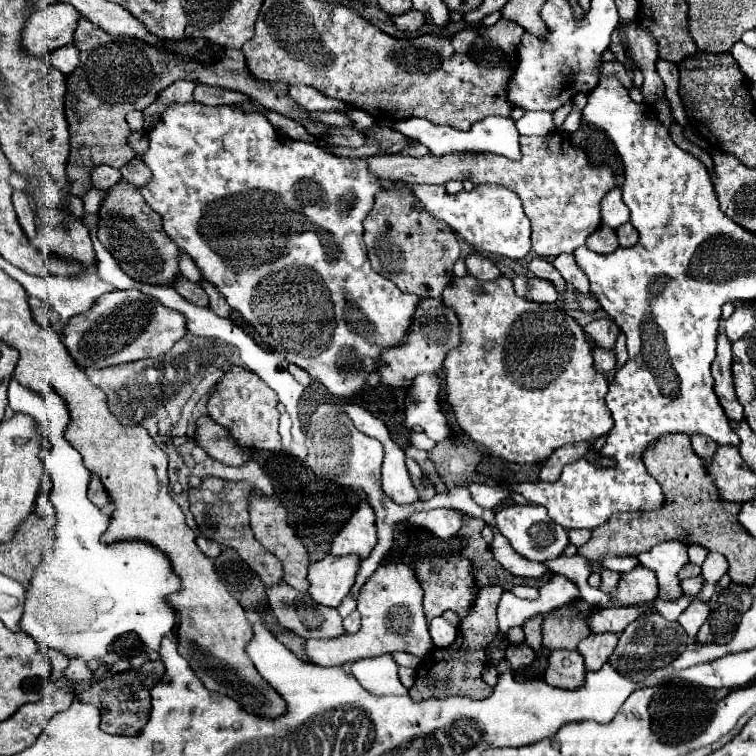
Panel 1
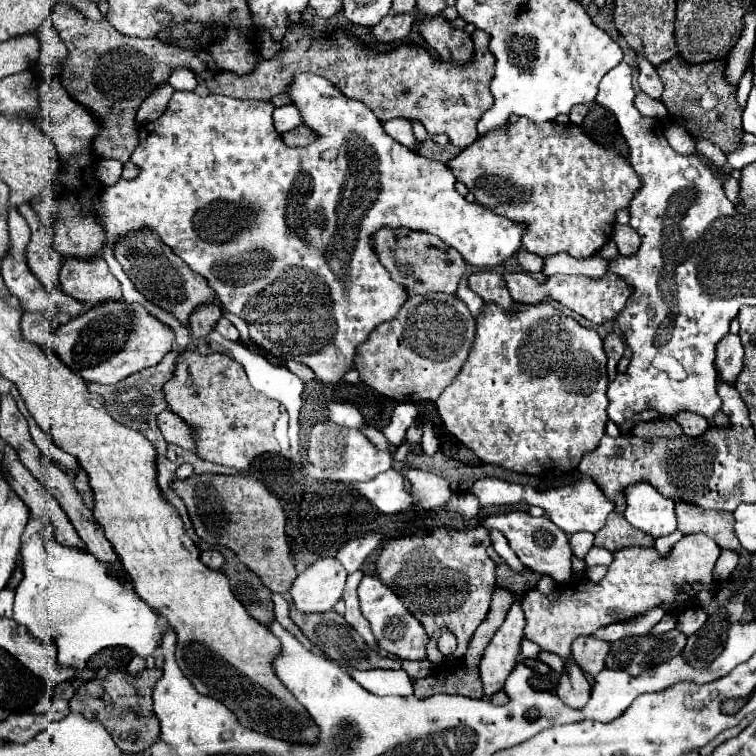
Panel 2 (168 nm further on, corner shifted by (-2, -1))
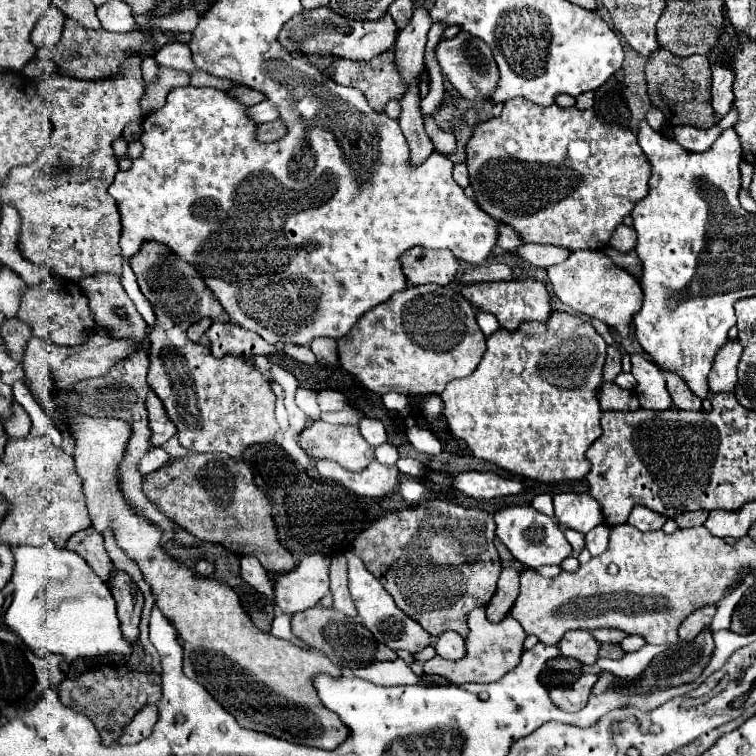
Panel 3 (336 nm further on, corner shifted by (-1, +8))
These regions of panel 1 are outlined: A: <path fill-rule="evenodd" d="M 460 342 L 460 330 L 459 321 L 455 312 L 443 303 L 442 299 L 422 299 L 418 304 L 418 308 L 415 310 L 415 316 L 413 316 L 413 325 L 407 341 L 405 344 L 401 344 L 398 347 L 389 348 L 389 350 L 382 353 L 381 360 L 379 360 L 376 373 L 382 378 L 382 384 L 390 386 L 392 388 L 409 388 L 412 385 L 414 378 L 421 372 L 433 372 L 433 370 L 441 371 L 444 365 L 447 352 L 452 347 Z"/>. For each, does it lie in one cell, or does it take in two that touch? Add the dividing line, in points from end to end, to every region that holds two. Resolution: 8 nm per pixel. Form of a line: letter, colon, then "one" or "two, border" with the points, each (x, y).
A: one

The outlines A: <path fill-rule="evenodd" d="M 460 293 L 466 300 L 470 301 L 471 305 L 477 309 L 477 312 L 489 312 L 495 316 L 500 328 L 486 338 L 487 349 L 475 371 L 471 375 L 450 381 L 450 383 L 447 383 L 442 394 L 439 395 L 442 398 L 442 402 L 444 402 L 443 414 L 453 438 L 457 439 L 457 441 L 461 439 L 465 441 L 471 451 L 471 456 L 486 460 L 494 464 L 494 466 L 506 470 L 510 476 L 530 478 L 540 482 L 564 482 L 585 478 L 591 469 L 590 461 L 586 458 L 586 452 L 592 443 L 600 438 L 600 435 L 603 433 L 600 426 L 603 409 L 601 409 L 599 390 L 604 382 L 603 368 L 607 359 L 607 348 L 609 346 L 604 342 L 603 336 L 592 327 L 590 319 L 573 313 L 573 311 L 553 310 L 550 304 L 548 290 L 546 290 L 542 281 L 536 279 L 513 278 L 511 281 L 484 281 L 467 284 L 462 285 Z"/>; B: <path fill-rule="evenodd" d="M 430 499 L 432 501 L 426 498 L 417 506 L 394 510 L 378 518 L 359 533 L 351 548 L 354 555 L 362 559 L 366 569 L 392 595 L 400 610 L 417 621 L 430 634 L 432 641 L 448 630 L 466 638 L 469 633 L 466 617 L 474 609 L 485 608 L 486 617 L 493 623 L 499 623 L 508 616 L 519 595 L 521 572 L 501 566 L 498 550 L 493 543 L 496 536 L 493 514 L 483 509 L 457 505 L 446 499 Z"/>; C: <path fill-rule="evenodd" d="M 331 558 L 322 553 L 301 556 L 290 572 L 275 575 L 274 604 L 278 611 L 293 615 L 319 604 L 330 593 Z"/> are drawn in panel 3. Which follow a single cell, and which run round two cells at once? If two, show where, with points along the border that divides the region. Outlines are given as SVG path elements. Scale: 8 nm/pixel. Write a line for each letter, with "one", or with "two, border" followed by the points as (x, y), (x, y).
A: two, border (553, 310), (544, 321), (525, 320), (513, 331), (508, 331), (503, 327), (500, 328)
B: two, border (503, 567), (499, 572), (495, 591), (485, 607)
C: one

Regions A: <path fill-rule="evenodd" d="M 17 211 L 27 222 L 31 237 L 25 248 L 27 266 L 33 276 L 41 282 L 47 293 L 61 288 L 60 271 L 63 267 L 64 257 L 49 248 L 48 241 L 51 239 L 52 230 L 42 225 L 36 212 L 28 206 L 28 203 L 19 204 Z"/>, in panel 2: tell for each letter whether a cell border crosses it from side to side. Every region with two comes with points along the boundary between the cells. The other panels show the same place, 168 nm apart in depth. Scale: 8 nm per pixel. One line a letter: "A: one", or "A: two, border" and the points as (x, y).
A: one

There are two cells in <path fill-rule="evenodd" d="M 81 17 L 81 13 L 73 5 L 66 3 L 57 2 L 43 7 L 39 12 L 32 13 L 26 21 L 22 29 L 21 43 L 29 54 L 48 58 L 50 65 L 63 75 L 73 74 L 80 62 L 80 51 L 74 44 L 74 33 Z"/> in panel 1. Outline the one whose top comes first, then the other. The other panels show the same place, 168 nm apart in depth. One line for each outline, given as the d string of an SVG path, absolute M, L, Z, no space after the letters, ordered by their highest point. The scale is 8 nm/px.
M66 3L43 7L26 21L21 43L29 54L48 58L55 49L74 44L74 33L81 17L73 5Z
M75 44L64 45L52 51L48 57L50 65L63 75L73 74L80 62L80 51Z

